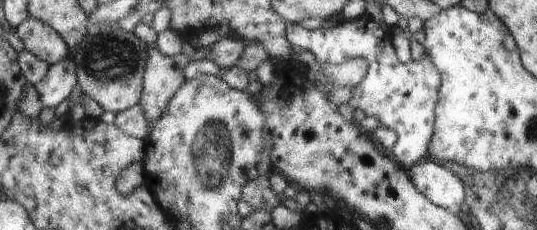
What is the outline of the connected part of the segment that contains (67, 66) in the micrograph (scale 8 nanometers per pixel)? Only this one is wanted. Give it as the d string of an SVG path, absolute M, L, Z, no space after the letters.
M72 57L50 67L48 74L33 87L43 108L54 109L67 99L77 86L77 72Z

